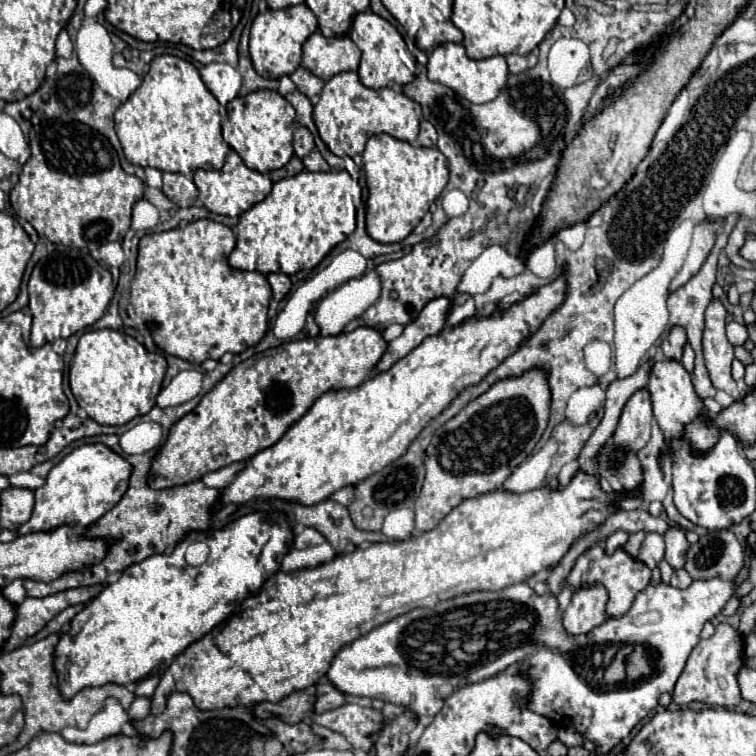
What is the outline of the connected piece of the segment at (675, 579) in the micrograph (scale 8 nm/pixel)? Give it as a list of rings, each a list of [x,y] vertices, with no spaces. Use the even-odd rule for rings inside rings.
[[[680,568],[680,570],[674,570],[670,584],[676,586],[676,588],[688,588],[692,584],[692,578],[690,578],[690,574],[684,568]]]

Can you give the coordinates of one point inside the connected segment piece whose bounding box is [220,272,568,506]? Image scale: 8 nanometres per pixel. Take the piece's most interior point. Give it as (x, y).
(349, 434)

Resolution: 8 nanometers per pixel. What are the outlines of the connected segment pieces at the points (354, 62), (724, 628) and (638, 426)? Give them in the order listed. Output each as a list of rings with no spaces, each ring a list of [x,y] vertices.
[[[314,32],[302,46],[302,66],[322,80],[346,70],[358,70],[358,62],[360,50],[348,36],[324,38]]]
[[[718,624],[714,636],[708,640],[700,640],[698,646],[692,650],[686,668],[674,686],[672,702],[688,704],[696,700],[708,706],[724,706],[724,708],[736,706],[742,700],[740,688],[736,686],[736,670],[742,666],[742,650],[744,644],[738,630],[734,630],[730,624]]]
[[[646,388],[636,390],[620,416],[618,428],[614,432],[614,442],[620,442],[620,446],[624,446],[624,450],[632,450],[634,454],[646,446],[646,442],[650,440],[650,428],[652,428],[652,400],[650,400],[650,392]]]

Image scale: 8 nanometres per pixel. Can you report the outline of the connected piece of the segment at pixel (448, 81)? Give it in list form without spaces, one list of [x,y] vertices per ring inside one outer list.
[[[442,44],[438,46],[432,56],[428,58],[428,78],[432,82],[440,82],[452,90],[456,90],[456,94],[460,94],[462,98],[474,102],[474,104],[484,104],[484,102],[492,102],[500,90],[506,86],[508,80],[508,64],[504,56],[492,56],[492,58],[484,58],[484,60],[470,60],[466,56],[466,50],[462,44]]]

